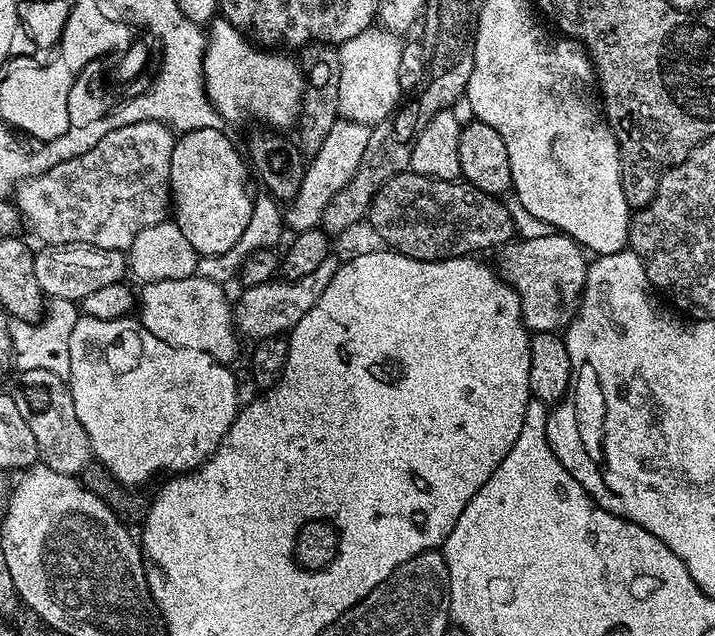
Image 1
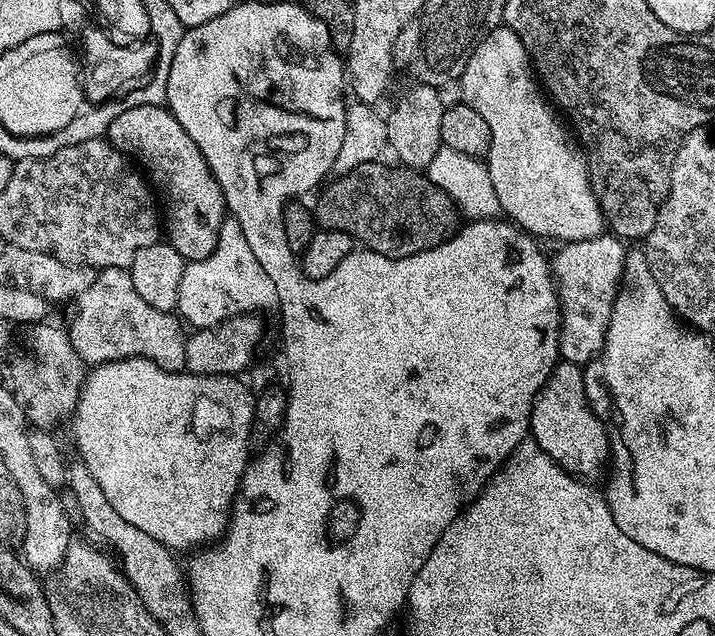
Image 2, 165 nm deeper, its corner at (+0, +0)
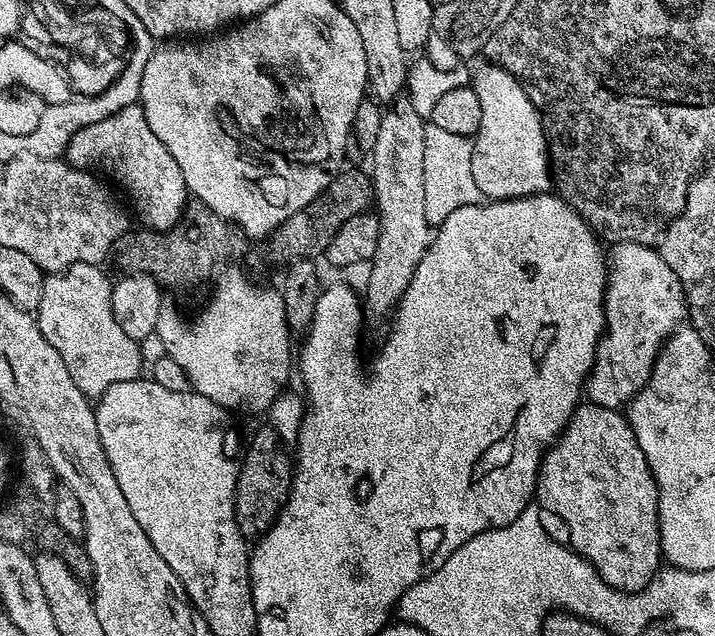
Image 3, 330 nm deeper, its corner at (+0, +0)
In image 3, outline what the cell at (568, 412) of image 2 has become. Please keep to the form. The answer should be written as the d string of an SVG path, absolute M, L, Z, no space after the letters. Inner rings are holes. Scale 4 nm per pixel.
M591 402L577 404L564 431L540 458L534 500L545 513L548 511L564 523L568 531L566 540L572 551L586 558L610 586L623 592L641 592L660 571L658 486L652 468L646 462L646 454L642 454L642 446L638 446L638 438L634 438L634 430L623 411Z

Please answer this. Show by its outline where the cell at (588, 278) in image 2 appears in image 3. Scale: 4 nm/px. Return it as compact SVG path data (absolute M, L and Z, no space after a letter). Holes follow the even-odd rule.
M612 244L606 256L608 285L604 287L604 335L583 395L591 403L623 409L646 386L652 367L668 336L681 327L686 316L680 279L666 266L655 247L647 244Z

